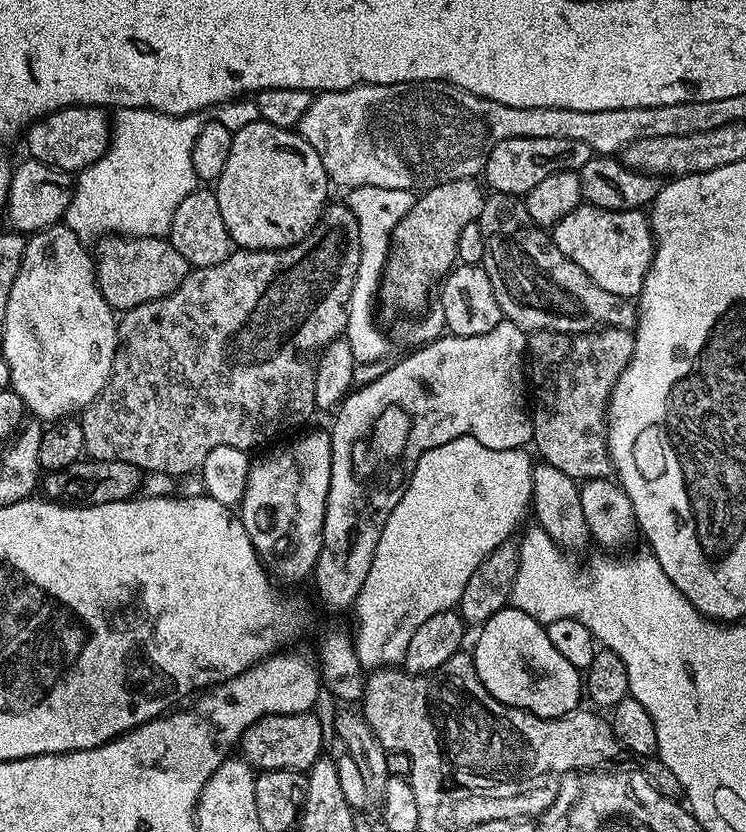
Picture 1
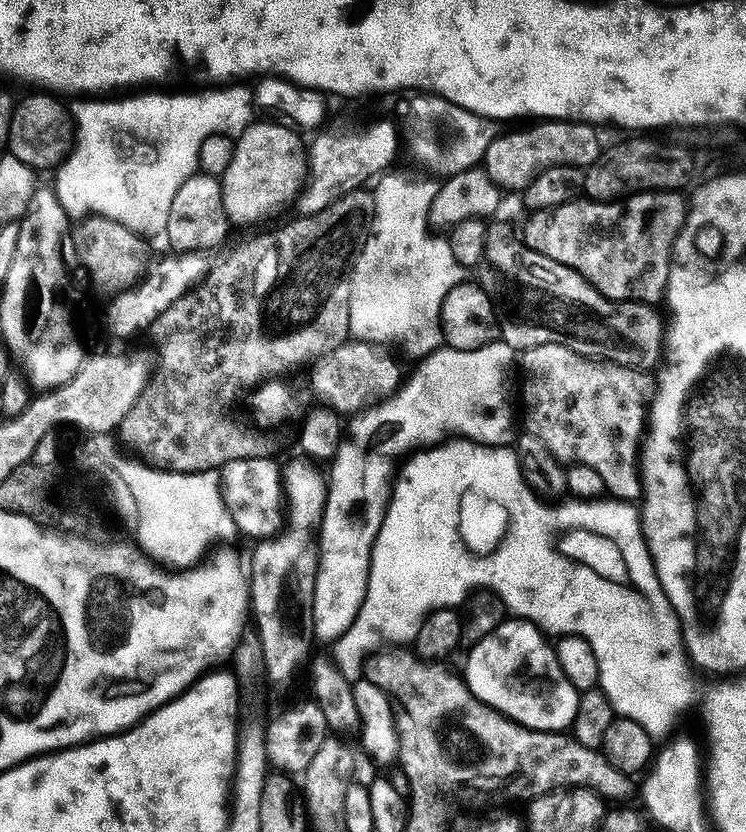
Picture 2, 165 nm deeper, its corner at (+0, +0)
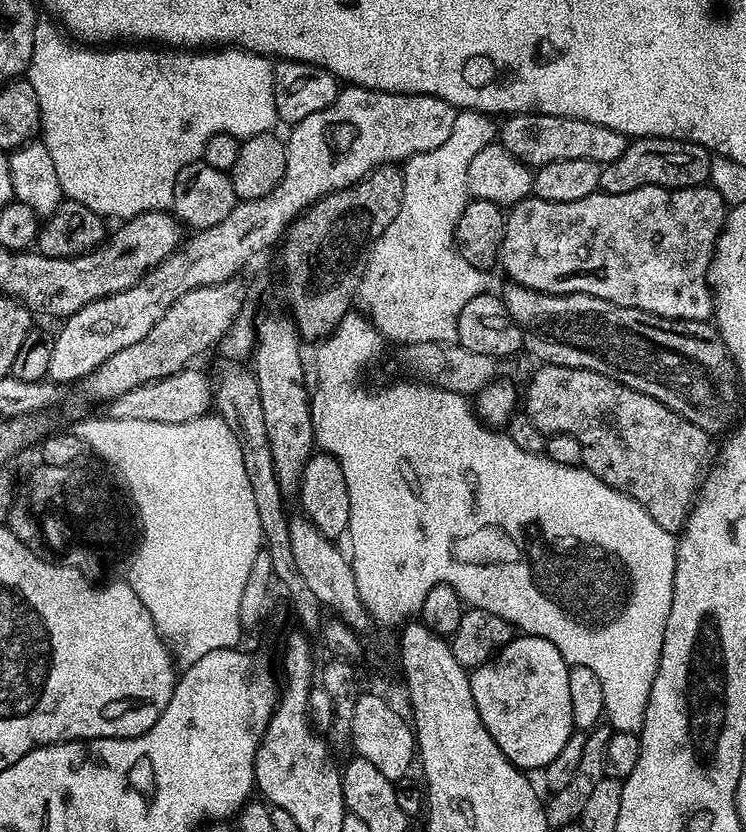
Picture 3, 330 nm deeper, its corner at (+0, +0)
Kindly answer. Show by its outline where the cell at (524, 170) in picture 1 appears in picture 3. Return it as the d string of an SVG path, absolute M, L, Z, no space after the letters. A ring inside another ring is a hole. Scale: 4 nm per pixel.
M517 112L509 115L505 124L498 128L499 143L504 145L514 158L518 158L529 168L535 170L550 162L558 162L562 158L586 158L601 166L614 162L614 158L622 155L622 150L630 142L629 137L620 132L610 130L606 126L598 126L594 122L586 122L569 116L542 116L538 112Z

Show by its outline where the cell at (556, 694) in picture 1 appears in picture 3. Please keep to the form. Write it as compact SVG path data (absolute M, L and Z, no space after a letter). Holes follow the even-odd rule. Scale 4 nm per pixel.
M513 635L512 641L492 659L471 669L474 706L494 742L510 763L521 770L542 770L572 737L569 664L546 638Z

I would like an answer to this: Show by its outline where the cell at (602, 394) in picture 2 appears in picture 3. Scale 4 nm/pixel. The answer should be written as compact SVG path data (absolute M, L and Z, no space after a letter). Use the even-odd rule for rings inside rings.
M541 363L539 367L540 369L529 378L528 389L522 392L522 408L528 420L534 422L534 426L538 426L538 430L542 430L549 437L562 434L574 438L581 446L580 464L583 467L595 474L606 486L610 486L614 490L618 490L622 494L634 498L634 502L638 502L638 506L642 506L642 510L646 510L646 514L650 514L650 518L654 518L654 522L658 522L658 526L662 526L662 530L673 534L679 533L688 520L689 512L692 511L693 503L697 499L698 489L702 483L702 477L706 472L704 463L708 460L709 433L703 432L701 428L691 424L689 420L684 420L678 414L674 414L674 410L670 410L662 402L658 402L654 398L650 398L646 394L642 394L638 390L634 390L630 386L626 386L622 382L610 378L606 374L598 374L594 370L558 366L557 364Z

